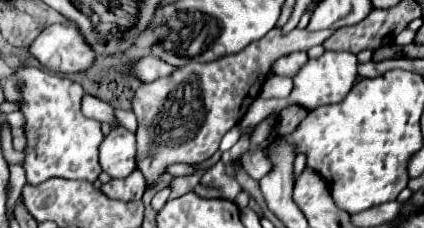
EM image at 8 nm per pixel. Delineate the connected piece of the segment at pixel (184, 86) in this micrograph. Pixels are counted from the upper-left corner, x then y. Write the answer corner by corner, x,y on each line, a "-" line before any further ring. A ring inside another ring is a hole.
275,27
273,31
269,31
269,35
251,43
249,47
245,47
243,51
235,55
225,55
211,63
189,63
187,67
177,69
169,77
141,85
133,97
133,113
139,119
137,169
143,171
147,185
153,185
159,179
159,175
165,171
165,167
171,163
191,163
193,165
193,163
201,163
209,159
219,149
223,135
243,119
247,107
257,99
269,67
283,55
289,55
293,51
309,51
313,45
323,45
323,41
331,33
335,33
335,29
325,29
325,31
315,31
315,33
305,31
305,29
303,31
293,29
289,35
281,35
281,29

